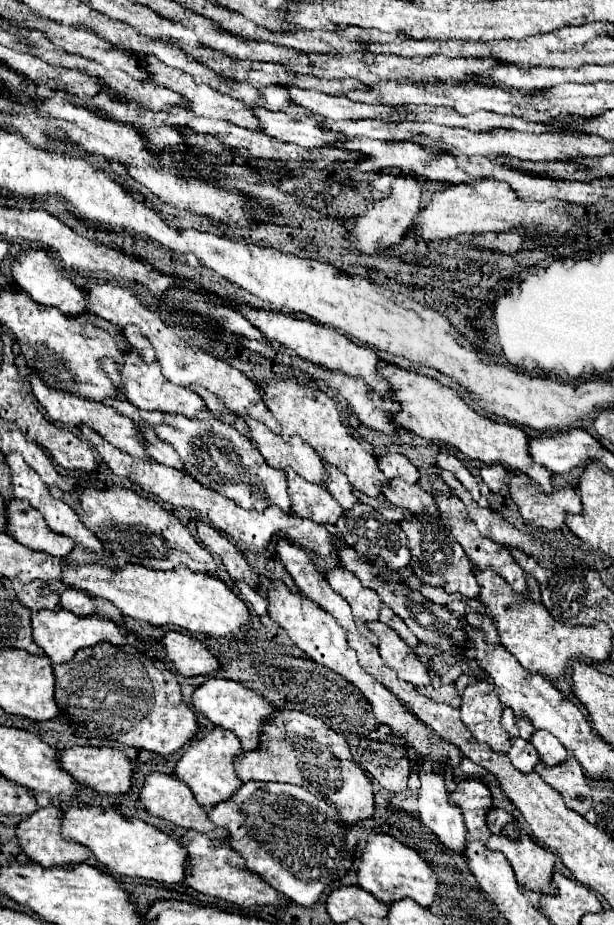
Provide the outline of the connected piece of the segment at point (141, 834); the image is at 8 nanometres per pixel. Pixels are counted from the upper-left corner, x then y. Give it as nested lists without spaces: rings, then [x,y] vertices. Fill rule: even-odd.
[[[96,805],[84,807],[70,807],[62,817],[62,835],[64,839],[76,841],[88,847],[96,859],[108,867],[112,873],[126,875],[126,877],[140,877],[160,883],[184,883],[186,879],[186,863],[188,851],[184,845],[170,837],[168,833],[140,821],[134,817],[122,817],[118,811],[104,811]]]

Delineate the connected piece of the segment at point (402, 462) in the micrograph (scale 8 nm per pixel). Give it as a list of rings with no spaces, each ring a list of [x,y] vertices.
[[[386,453],[378,457],[378,469],[388,477],[400,477],[406,483],[418,483],[418,469],[400,453]]]

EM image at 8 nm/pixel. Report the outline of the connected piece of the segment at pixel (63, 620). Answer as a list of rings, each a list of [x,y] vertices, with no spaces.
[[[64,609],[32,613],[32,627],[34,627],[34,641],[44,649],[46,657],[50,657],[52,663],[66,663],[76,655],[78,649],[94,647],[94,645],[98,645],[102,641],[108,641],[110,645],[116,645],[116,647],[132,645],[132,643],[140,641],[140,637],[136,633],[122,629],[122,625],[118,625],[118,623],[114,623],[110,619],[96,617],[96,615],[78,617],[78,615],[68,613]]]

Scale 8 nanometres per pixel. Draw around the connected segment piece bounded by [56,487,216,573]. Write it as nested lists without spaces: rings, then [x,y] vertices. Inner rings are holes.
[[[78,487],[74,493],[56,493],[62,501],[74,505],[82,523],[102,539],[104,549],[120,557],[126,563],[144,565],[148,569],[172,569],[176,565],[186,565],[192,571],[214,573],[214,557],[196,541],[192,531],[180,523],[180,519],[164,511],[156,501],[146,495],[138,495],[130,489],[96,489]]]

